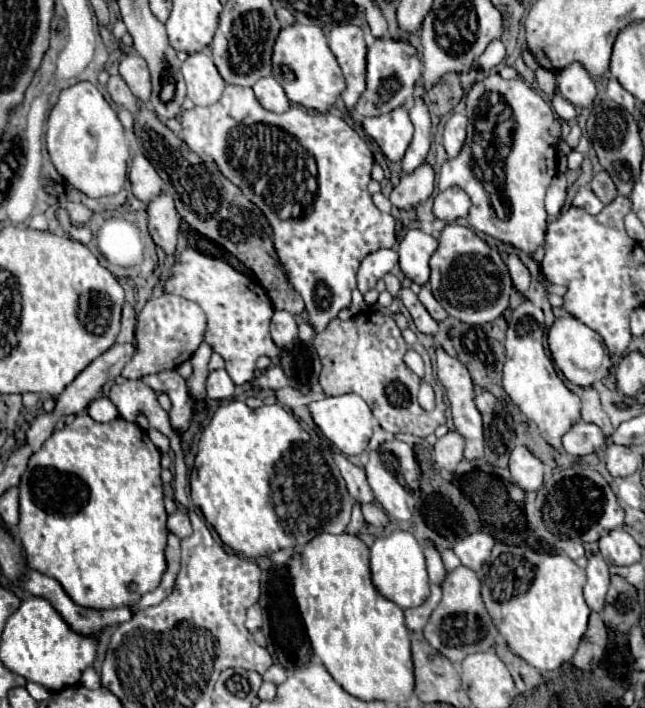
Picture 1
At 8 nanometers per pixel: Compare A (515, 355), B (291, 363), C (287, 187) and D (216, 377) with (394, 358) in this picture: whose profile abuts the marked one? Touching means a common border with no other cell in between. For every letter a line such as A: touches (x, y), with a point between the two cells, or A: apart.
A: apart
B: touches (319, 359)
C: touches (326, 327)
D: apart

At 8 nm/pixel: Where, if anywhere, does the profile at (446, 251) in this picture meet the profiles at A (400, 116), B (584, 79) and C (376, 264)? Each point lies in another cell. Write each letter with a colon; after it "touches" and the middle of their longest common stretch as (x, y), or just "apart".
A: apart
B: apart
C: apart

